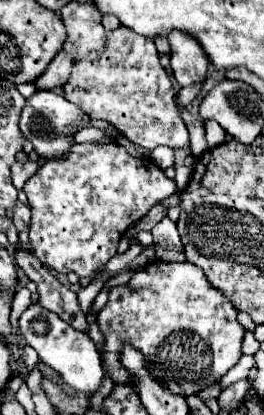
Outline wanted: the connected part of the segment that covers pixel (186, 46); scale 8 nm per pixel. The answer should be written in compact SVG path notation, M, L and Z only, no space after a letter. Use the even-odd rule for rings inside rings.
M173 31L169 37L171 45L171 69L181 87L203 85L207 79L209 59L193 37Z

